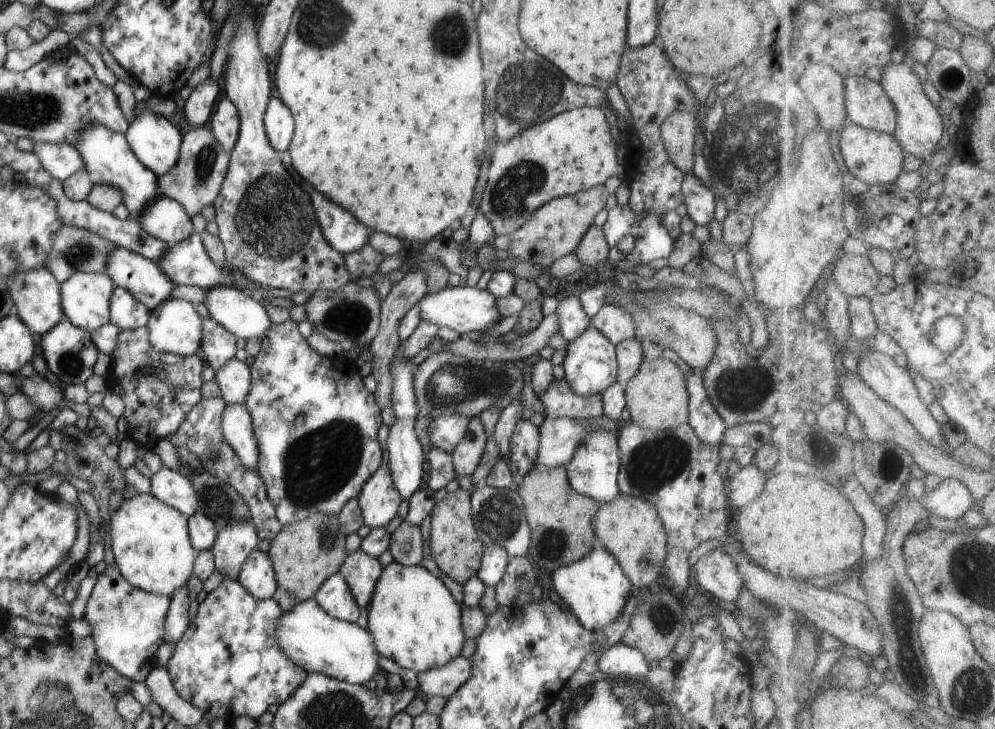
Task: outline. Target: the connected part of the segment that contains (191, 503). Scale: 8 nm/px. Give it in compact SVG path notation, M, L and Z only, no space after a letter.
M162 469L150 478L151 494L187 517L198 512L199 498L188 478L178 471Z

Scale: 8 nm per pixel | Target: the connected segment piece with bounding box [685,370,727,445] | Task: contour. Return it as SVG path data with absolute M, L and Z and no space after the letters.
M693 370L691 373L685 374L685 381L689 396L689 425L703 443L720 444L727 424L711 403L703 376Z

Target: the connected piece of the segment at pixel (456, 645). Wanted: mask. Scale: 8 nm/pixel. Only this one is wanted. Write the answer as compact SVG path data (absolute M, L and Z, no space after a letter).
M392 561L384 566L374 587L370 604L366 607L366 612L368 616L366 629L374 639L377 652L406 670L410 668L419 673L444 666L450 662L450 659L460 656L466 640L462 630L461 606L458 606L442 579L432 575L422 565L409 567Z

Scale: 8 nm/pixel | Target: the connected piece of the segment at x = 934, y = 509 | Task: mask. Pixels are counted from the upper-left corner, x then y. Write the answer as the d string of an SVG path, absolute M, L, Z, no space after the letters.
M957 478L944 479L934 492L921 501L932 514L954 520L962 519L968 510L978 508L973 490Z

